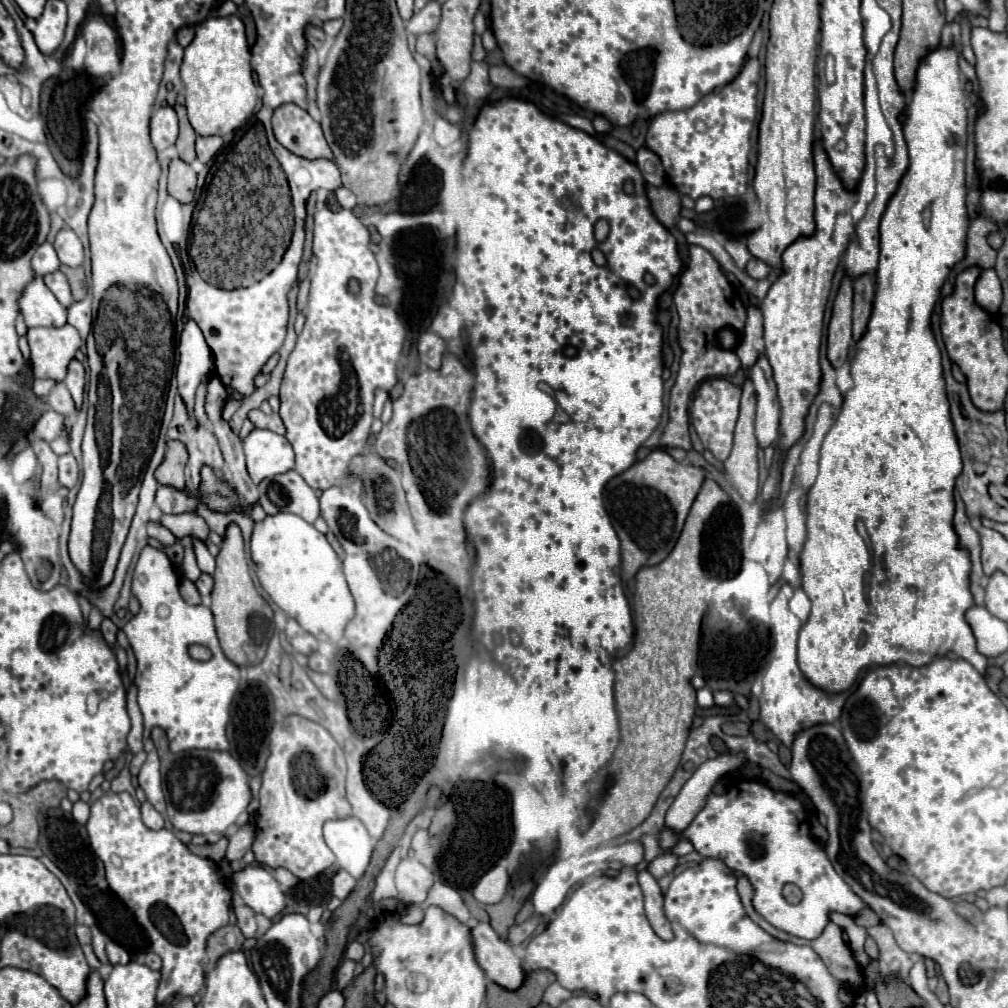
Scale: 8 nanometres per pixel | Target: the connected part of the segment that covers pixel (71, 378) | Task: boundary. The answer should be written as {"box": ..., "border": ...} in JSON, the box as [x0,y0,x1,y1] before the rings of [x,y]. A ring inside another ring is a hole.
{"box":[64,361,86,409],"border":[[[70,361],[68,365],[68,375],[64,379],[74,403],[76,403],[76,409],[82,407],[82,395],[84,395],[84,385],[86,385],[86,377],[84,377],[84,367],[80,361]]]}

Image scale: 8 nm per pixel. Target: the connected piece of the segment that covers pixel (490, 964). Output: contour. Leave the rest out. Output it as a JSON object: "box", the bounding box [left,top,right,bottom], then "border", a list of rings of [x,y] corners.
{"box":[470,923,524,989],"border":[[[476,923],[470,931],[470,937],[476,961],[486,977],[498,985],[504,985],[506,989],[516,989],[516,985],[524,981],[522,959],[488,923]]]}

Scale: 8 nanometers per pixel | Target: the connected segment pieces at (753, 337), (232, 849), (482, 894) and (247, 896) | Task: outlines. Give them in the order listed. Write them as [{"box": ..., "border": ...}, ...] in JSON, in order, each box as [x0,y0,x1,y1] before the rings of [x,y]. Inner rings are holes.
[{"box":[736,305,764,371],"border":[[[756,305],[748,307],[748,321],[744,327],[744,335],[740,345],[736,347],[736,355],[742,361],[742,367],[748,371],[762,355],[764,355],[764,339],[762,339],[762,311]]]},{"box":[226,825,254,861],"border":[[[250,825],[238,827],[236,833],[230,835],[226,859],[228,859],[228,861],[238,861],[238,859],[242,859],[244,853],[252,847],[252,841],[254,841],[254,827],[250,827]]]},{"box":[474,865,510,905],"border":[[[496,865],[478,879],[478,883],[474,885],[474,897],[482,905],[500,903],[508,893],[508,883],[510,883],[510,875],[506,873],[504,867]]]},{"box":[232,864,293,919],"border":[[[252,864],[244,871],[232,875],[232,883],[236,885],[236,891],[242,901],[256,913],[266,915],[268,919],[274,919],[286,909],[287,898],[293,888],[284,889],[282,883],[276,881],[274,871],[276,869]]]}]

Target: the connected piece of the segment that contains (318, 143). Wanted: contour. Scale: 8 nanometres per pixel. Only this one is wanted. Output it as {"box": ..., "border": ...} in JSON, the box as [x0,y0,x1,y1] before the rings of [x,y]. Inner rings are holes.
{"box":[272,103,334,161],"border":[[[286,103],[278,107],[272,115],[274,137],[282,147],[290,153],[304,159],[330,159],[334,161],[334,153],[330,151],[322,127],[314,121],[302,107],[296,103]]]}

